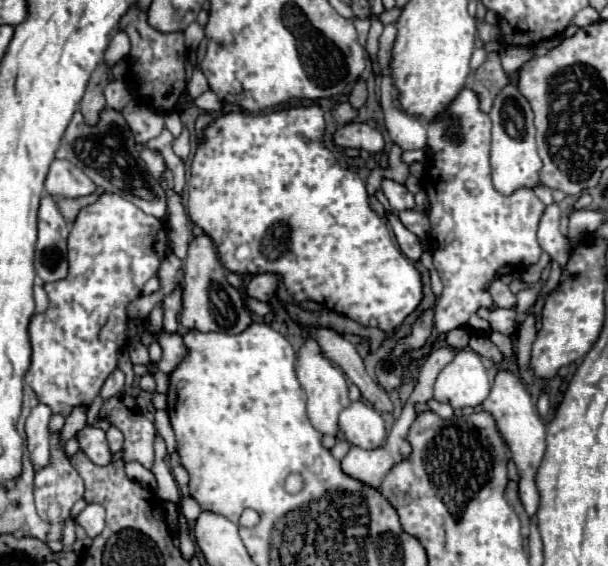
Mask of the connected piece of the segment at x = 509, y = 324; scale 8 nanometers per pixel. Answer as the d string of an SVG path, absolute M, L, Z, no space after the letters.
M481 307L477 314L489 322L493 331L509 336L515 333L515 312L493 312L491 309Z

